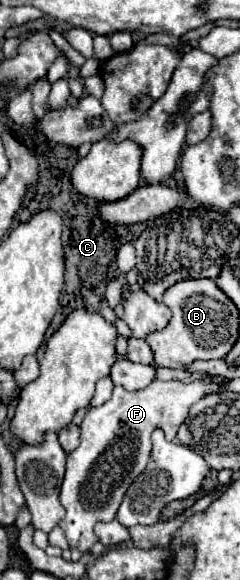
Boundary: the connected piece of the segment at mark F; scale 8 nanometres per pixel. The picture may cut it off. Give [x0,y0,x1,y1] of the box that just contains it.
[59,380,219,554]

